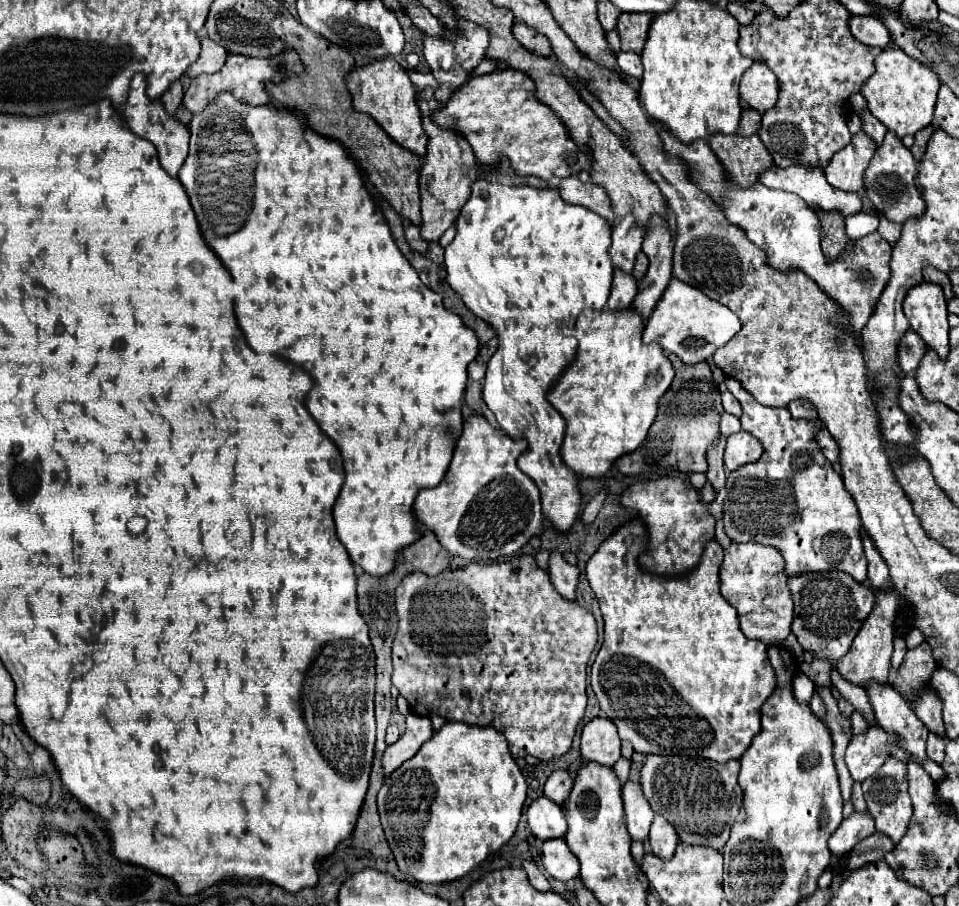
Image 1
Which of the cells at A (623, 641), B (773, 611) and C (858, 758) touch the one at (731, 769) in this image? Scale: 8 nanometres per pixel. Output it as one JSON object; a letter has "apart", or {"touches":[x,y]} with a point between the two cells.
{"A":{"touches":[707,758]},"B":"apart","C":"apart"}

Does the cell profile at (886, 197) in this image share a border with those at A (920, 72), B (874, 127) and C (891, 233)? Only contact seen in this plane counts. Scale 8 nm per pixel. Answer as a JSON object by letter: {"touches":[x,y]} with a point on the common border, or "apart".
{"A":{"touches":[895,133]},"B":{"touches":[883,139]},"C":{"touches":[888,218]}}

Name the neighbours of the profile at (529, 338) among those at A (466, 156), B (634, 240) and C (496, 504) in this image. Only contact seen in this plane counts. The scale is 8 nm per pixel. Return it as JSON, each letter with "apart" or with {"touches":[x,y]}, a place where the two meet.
{"A":{"touches":[466,200]},"B":{"touches":[609,247]},"C":{"touches":[525,473]}}

